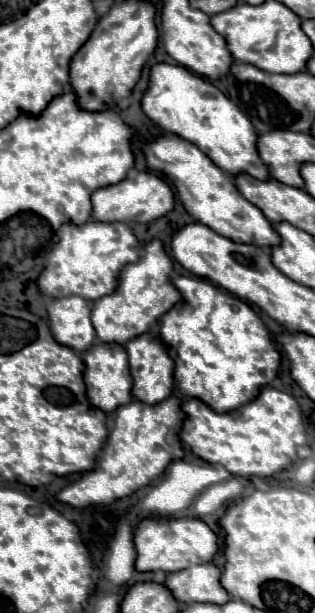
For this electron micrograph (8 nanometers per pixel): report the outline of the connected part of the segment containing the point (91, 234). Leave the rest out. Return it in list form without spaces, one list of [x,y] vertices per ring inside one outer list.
[[[87,221],[85,225],[65,223],[57,231],[59,243],[51,249],[45,269],[37,279],[43,297],[79,295],[87,301],[97,301],[117,289],[115,273],[127,263],[139,261],[139,243],[125,223],[99,223]]]

